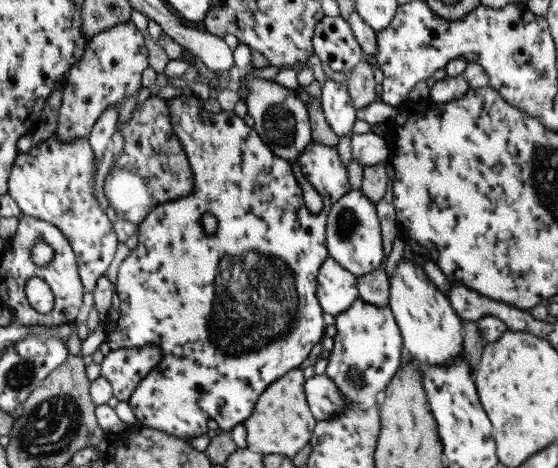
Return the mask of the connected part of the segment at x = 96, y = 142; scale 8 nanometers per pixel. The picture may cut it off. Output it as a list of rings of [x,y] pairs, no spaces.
[[[120,104],[108,106],[108,108],[102,112],[102,116],[96,121],[94,127],[91,128],[90,135],[87,137],[94,153],[94,157],[96,157],[96,160],[94,160],[94,165],[96,165],[96,167],[102,163],[106,146],[110,143],[112,135],[117,131],[120,106]]]

